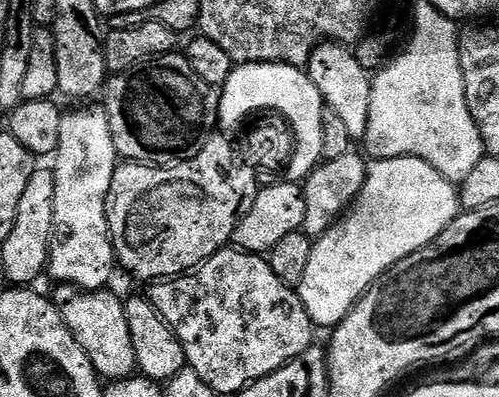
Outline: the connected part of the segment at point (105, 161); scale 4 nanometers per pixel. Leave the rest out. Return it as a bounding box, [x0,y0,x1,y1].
[49,107,117,291]

